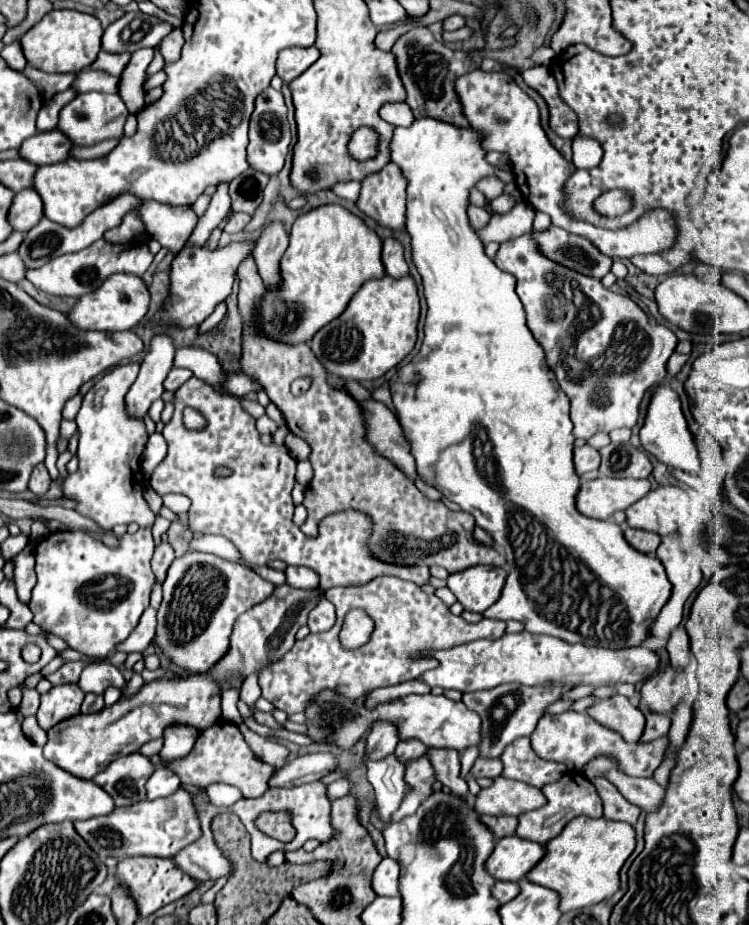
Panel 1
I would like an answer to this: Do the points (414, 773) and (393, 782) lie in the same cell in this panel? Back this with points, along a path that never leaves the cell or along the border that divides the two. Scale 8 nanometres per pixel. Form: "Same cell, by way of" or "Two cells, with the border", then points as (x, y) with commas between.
Two cells, with the border (390, 822), (390, 816), (399, 808), (405, 793), (408, 791), (404, 780), (405, 764)

